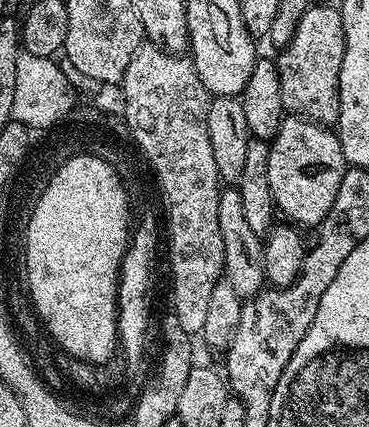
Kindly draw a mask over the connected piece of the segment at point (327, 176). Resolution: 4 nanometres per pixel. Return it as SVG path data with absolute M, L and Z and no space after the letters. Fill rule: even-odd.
M288 114L268 149L270 190L277 209L297 225L320 225L326 214L330 214L330 206L334 206L334 198L338 198L338 186L342 186L344 172L350 166L342 154L339 135L331 127Z

